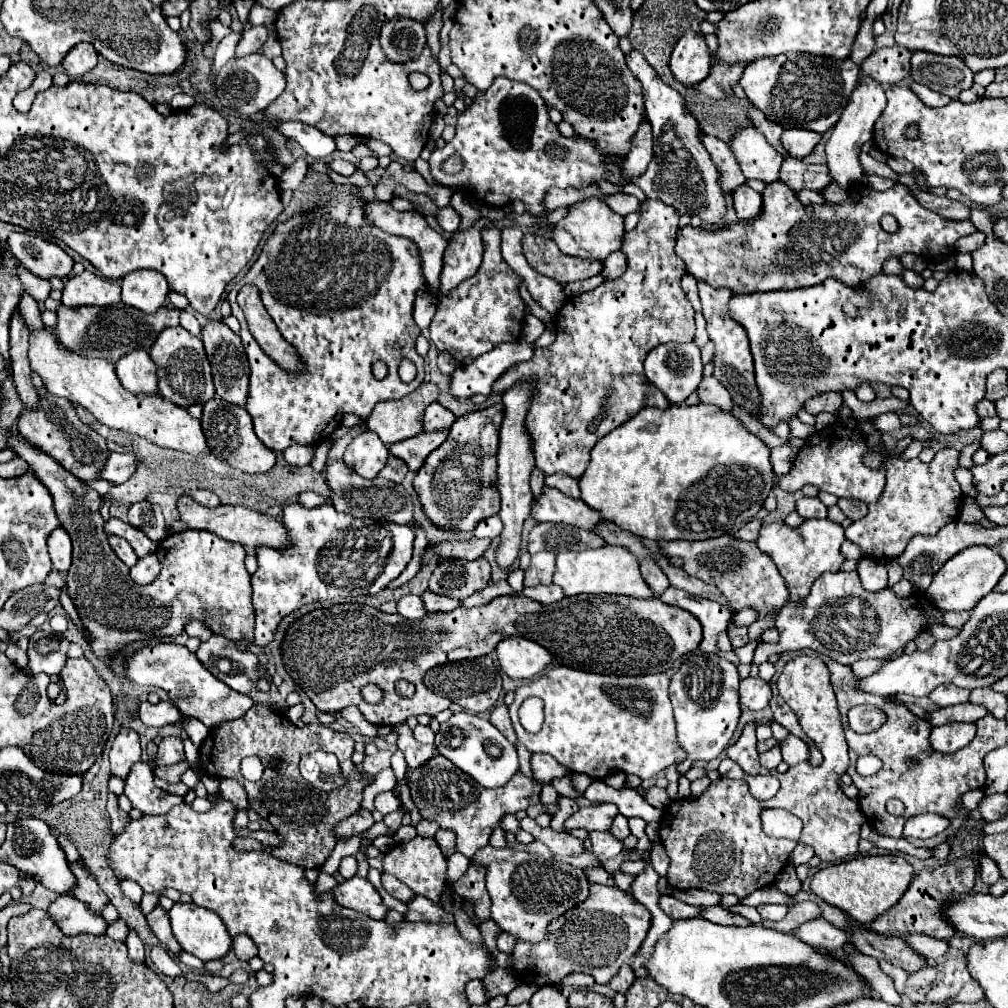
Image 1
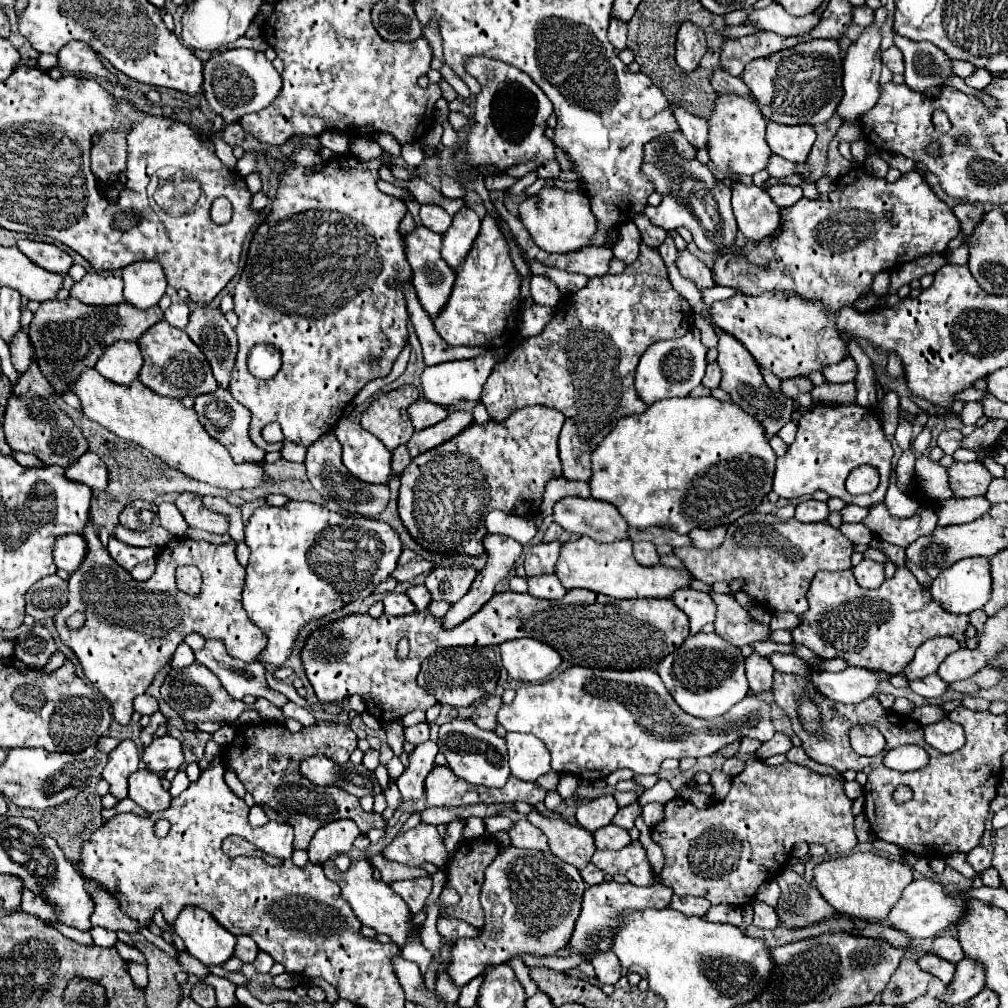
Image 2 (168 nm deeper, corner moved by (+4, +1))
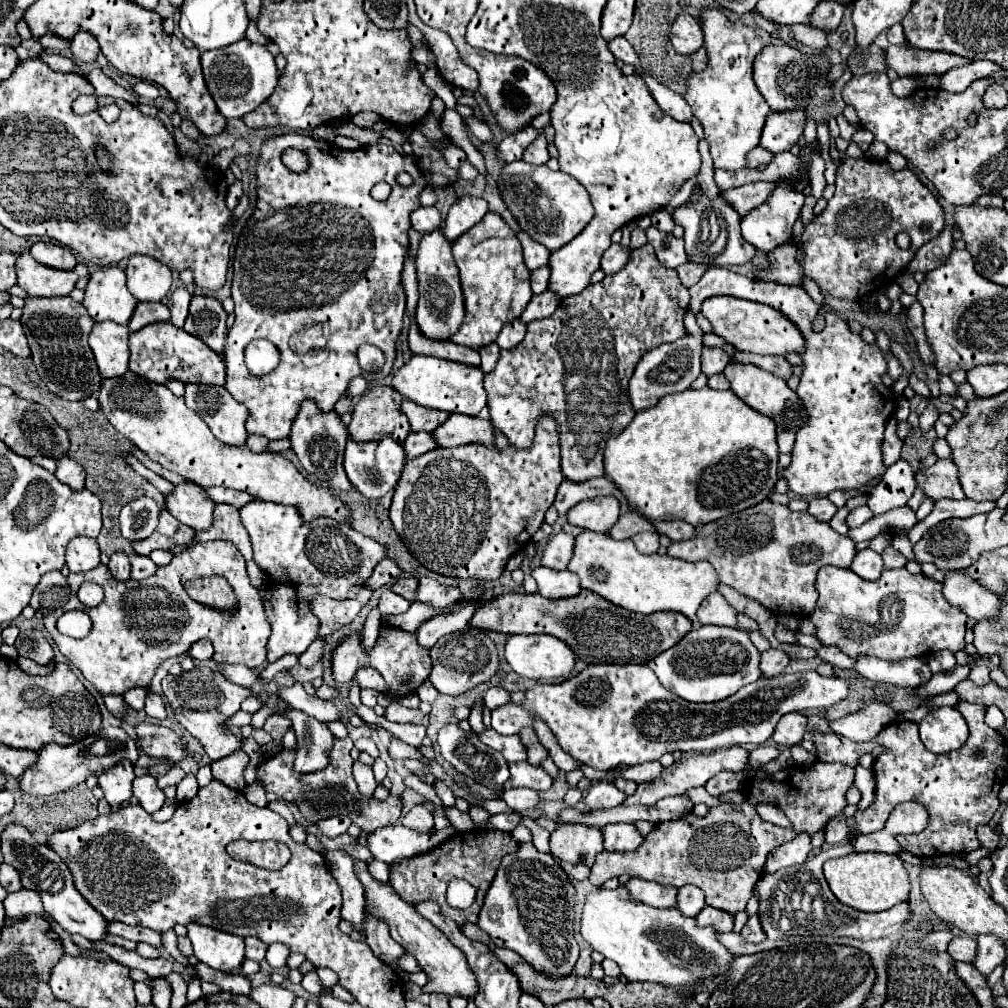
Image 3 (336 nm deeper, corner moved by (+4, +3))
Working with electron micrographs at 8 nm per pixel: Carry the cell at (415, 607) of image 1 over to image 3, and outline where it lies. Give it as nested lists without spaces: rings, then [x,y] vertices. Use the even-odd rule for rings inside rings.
[[[384,590],[380,600],[378,600],[378,610],[382,614],[402,614],[410,608],[410,602],[398,594],[394,594],[392,590]]]

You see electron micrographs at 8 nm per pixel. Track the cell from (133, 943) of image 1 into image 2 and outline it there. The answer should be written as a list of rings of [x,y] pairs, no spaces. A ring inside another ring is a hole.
[[[128,962],[128,974],[132,976],[134,984],[138,984],[138,988],[146,988],[146,984],[148,984],[148,974],[146,974],[146,966],[144,966],[144,964]]]

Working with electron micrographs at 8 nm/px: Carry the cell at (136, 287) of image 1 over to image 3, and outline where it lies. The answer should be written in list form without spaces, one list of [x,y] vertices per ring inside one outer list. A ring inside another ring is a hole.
[[[130,256],[126,266],[128,290],[138,302],[160,302],[172,284],[172,272],[152,256]]]

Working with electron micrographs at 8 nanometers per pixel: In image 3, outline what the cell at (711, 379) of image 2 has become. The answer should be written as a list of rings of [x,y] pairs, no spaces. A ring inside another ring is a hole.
[[[702,348],[702,372],[706,376],[722,372],[730,364],[730,356],[722,348]]]

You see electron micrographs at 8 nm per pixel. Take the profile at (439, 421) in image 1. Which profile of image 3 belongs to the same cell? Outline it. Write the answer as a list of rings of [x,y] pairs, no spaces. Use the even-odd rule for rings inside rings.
[[[402,400],[402,412],[408,416],[410,420],[410,428],[414,432],[418,430],[436,430],[442,422],[448,420],[450,414],[446,412],[440,412],[440,410],[430,410],[430,408],[424,408],[424,406],[418,406],[416,402],[410,402],[410,400]]]

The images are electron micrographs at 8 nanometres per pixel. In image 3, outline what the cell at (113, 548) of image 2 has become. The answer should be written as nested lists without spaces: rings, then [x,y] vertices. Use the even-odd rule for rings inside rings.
[[[116,552],[110,556],[108,568],[116,580],[128,580],[130,578],[130,558],[122,552]]]

